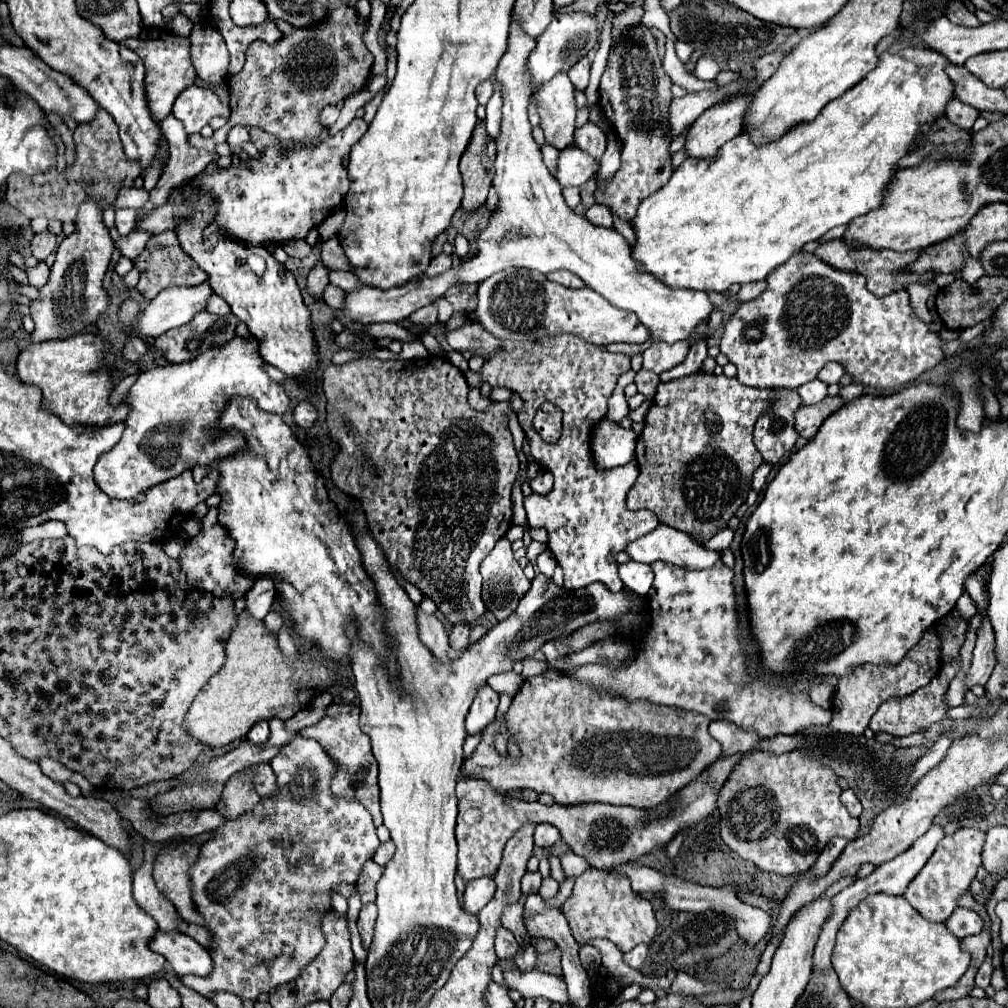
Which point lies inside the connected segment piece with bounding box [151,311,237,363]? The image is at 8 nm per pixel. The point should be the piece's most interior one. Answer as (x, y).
(205, 330)

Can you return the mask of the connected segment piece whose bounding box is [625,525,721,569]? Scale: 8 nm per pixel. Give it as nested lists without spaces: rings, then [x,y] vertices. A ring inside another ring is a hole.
[[[657,525],[651,533],[635,539],[625,547],[625,553],[639,563],[667,561],[683,569],[709,569],[721,559],[719,551],[707,551],[687,533],[667,525]]]

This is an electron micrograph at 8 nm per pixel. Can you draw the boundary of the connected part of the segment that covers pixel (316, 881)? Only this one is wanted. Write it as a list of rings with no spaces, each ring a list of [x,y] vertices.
[[[297,733],[271,759],[271,767],[279,791],[273,797],[261,797],[253,811],[247,811],[237,819],[227,819],[225,825],[201,845],[199,859],[189,869],[195,909],[203,915],[207,931],[213,935],[209,947],[213,971],[205,977],[183,975],[181,981],[207,999],[219,991],[227,991],[241,999],[255,1001],[259,993],[269,993],[271,989],[297,979],[323,949],[325,935],[321,931],[321,921],[333,909],[331,903],[315,903],[311,897],[315,893],[331,897],[337,893],[339,885],[357,883],[363,865],[379,847],[371,813],[357,799],[347,801],[331,793],[329,785],[337,767],[315,739],[305,739]]]

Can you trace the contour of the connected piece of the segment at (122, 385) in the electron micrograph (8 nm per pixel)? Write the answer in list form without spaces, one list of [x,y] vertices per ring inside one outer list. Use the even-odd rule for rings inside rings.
[[[139,370],[136,373],[128,375],[121,380],[118,387],[114,391],[112,391],[112,393],[110,395],[109,403],[112,406],[117,406],[123,402],[125,395],[128,393],[130,387],[136,381],[136,379],[140,375],[141,371],[142,370]]]

